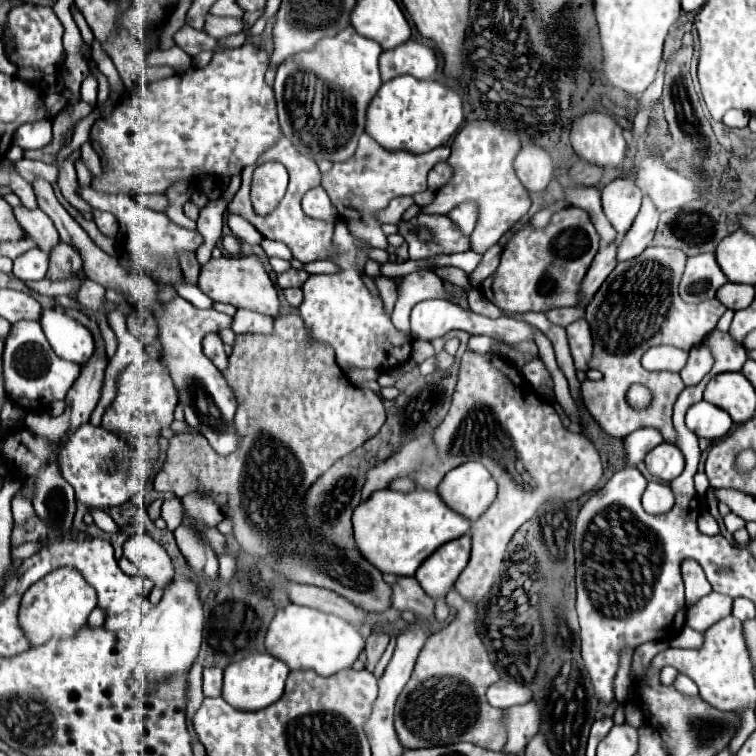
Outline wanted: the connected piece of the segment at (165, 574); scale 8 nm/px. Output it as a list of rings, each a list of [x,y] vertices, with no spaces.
[[[147,532],[133,534],[123,546],[123,556],[139,568],[143,578],[153,580],[157,588],[165,588],[173,582],[175,572],[171,558],[163,550],[163,546],[157,544]]]

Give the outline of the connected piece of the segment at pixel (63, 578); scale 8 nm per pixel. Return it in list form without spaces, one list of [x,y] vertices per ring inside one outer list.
[[[61,568],[53,574],[47,574],[39,582],[35,582],[21,598],[19,608],[19,626],[25,632],[31,648],[43,646],[55,638],[73,638],[85,624],[91,610],[97,606],[97,594],[81,574],[73,568]]]

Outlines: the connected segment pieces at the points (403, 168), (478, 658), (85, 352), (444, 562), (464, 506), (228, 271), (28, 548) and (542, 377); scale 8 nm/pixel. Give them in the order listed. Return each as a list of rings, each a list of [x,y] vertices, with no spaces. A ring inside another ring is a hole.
[[[363,134],[359,138],[359,146],[353,158],[333,164],[333,168],[321,176],[321,186],[329,194],[339,216],[347,222],[349,232],[359,242],[365,242],[373,248],[387,250],[389,248],[387,236],[381,232],[381,224],[373,220],[373,212],[385,208],[391,198],[413,196],[417,192],[427,190],[427,172],[437,162],[445,162],[449,154],[451,154],[449,146],[441,146],[419,156],[411,152],[403,152],[403,150],[389,152],[381,144],[377,144],[369,134]],[[345,212],[349,212],[351,216],[345,216]]]
[[[455,590],[447,594],[447,604],[457,606],[457,616],[425,642],[411,680],[395,704],[395,732],[403,748],[471,742],[487,750],[501,750],[505,744],[501,710],[489,706],[485,698],[485,690],[497,682],[499,674],[477,634],[477,608],[469,606]]]
[[[59,308],[43,310],[41,326],[55,354],[77,364],[85,364],[95,350],[91,332],[77,320],[65,316]]]
[[[469,534],[453,542],[447,542],[445,546],[441,546],[441,550],[435,550],[415,572],[415,578],[419,580],[421,588],[435,600],[445,598],[445,594],[453,588],[455,580],[467,566],[469,552],[471,552]]]
[[[465,462],[441,480],[437,492],[449,508],[455,508],[473,522],[495,500],[497,482],[481,462]]]
[[[257,256],[211,258],[207,264],[201,266],[199,288],[215,302],[233,304],[235,308],[249,308],[267,316],[277,316],[279,312],[279,296],[275,284],[271,282],[269,274],[263,270],[263,264]]]
[[[37,540],[37,542],[25,542],[25,544],[21,544],[21,546],[15,546],[13,550],[11,550],[11,560],[25,560],[25,558],[29,558],[33,552],[37,552],[41,548],[41,542]]]
[[[535,358],[535,360],[527,362],[527,364],[521,368],[521,374],[525,374],[525,380],[527,380],[535,390],[545,390],[545,396],[549,396],[551,400],[555,400],[553,378],[551,378],[547,366],[543,364],[543,360]]]

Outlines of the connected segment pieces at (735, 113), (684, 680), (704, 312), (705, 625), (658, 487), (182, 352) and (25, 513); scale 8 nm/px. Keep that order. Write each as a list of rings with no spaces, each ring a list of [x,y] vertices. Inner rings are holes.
[[[729,110],[729,112],[723,116],[723,122],[725,122],[729,128],[743,128],[743,126],[747,126],[747,114],[743,114],[741,110]]]
[[[679,674],[679,676],[675,678],[673,686],[675,686],[679,692],[683,692],[683,694],[697,696],[697,686],[691,682],[691,678],[687,678],[687,676],[683,676],[683,674]]]
[[[649,246],[643,254],[619,262],[601,284],[589,306],[585,308],[587,322],[593,336],[593,354],[589,358],[589,368],[603,372],[603,380],[581,384],[583,402],[593,414],[593,418],[605,426],[605,432],[615,438],[625,438],[637,428],[653,426],[661,430],[667,442],[675,442],[675,430],[671,424],[673,404],[679,392],[685,388],[677,372],[649,372],[641,366],[641,356],[645,350],[657,344],[677,346],[681,350],[691,350],[701,344],[709,332],[715,330],[719,318],[725,314],[725,306],[717,300],[705,300],[689,304],[679,296],[679,282],[683,278],[687,264],[687,254],[677,248]],[[633,384],[643,384],[651,392],[649,406],[637,410],[627,402],[627,392]]]
[[[711,592],[687,610],[685,624],[704,633],[708,628],[731,614],[733,600],[725,594]]]
[[[649,482],[647,490],[643,494],[643,508],[649,514],[661,514],[667,512],[669,508],[673,508],[673,492],[667,484],[661,482]]]
[[[175,296],[155,312],[155,320],[159,328],[157,340],[161,344],[161,364],[173,378],[175,390],[179,394],[179,404],[185,412],[185,422],[191,428],[199,430],[219,454],[233,452],[237,446],[237,434],[233,430],[233,414],[237,410],[237,402],[225,378],[201,348],[201,340],[207,332],[219,332],[231,326],[231,316],[219,314],[217,310],[199,310],[181,296]]]
[[[21,496],[19,498],[12,498],[11,509],[14,522],[19,526],[23,526],[29,518],[35,516],[35,510],[33,510],[31,502],[25,500],[25,498],[21,498]]]

